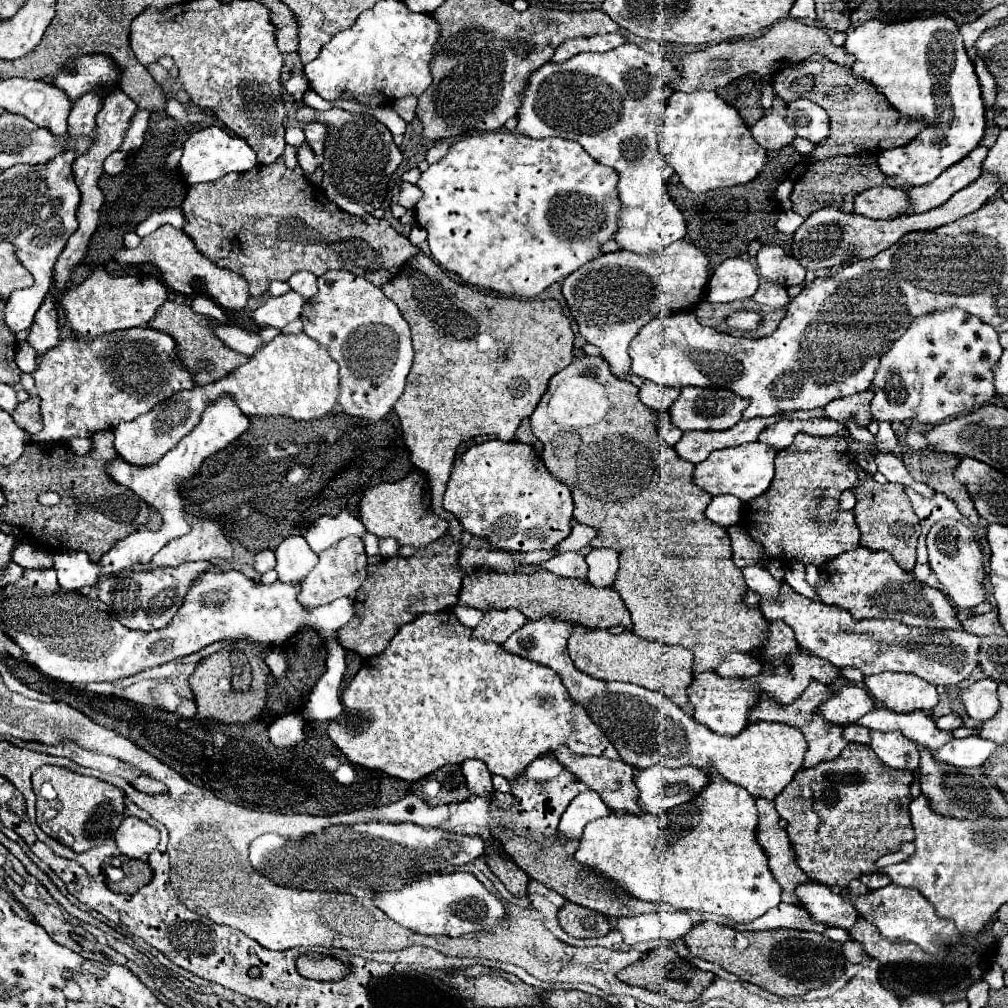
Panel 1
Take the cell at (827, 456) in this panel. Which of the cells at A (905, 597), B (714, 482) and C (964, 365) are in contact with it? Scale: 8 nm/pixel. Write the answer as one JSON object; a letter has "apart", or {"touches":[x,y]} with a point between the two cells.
{"A":{"touches":[839,554]},"B":{"touches":[762,492]},"C":{"touches":[870,402]}}

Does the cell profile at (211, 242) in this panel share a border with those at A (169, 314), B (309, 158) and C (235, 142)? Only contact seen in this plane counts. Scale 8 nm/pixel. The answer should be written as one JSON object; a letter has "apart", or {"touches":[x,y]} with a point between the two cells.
{"A":"apart","B":{"touches":[303,170]},"C":{"touches":[223,176]}}

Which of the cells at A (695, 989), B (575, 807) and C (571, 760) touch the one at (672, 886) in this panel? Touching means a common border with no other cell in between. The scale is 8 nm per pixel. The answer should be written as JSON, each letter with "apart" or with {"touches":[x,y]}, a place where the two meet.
{"A":"apart","B":{"touches":[591,821]},"C":{"touches":[629,814]}}

